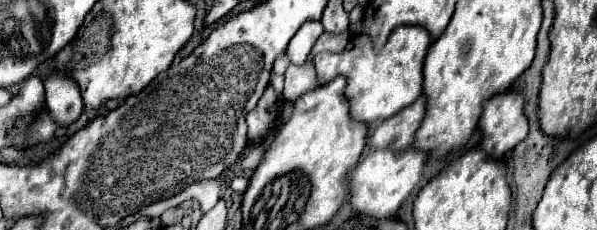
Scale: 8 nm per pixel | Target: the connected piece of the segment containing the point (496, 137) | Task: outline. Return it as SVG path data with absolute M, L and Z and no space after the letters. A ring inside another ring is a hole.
M506 91L488 99L484 103L484 113L480 117L478 127L482 131L482 141L480 141L482 151L494 159L502 159L504 153L508 153L528 135L528 117L524 115L524 95L516 91Z

